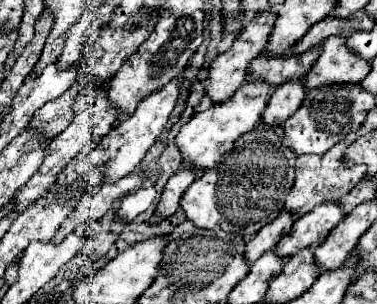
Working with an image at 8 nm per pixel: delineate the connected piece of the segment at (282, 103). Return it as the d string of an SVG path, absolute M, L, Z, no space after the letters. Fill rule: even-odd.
M283 82L283 86L277 86L271 94L271 100L267 104L267 110L263 112L261 122L265 124L283 124L303 102L307 88L301 82Z

